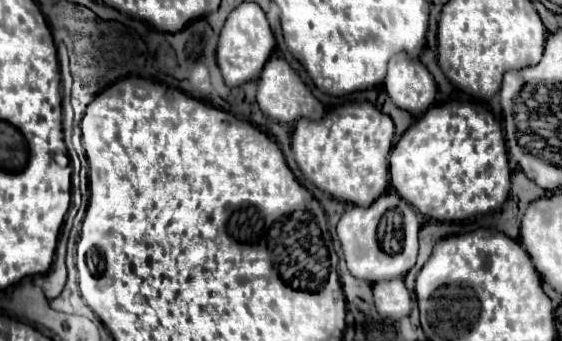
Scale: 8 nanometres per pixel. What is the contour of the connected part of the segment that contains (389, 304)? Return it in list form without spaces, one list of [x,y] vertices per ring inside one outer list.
[[[401,278],[373,284],[373,296],[375,308],[383,314],[383,318],[399,320],[411,312],[411,296]]]

